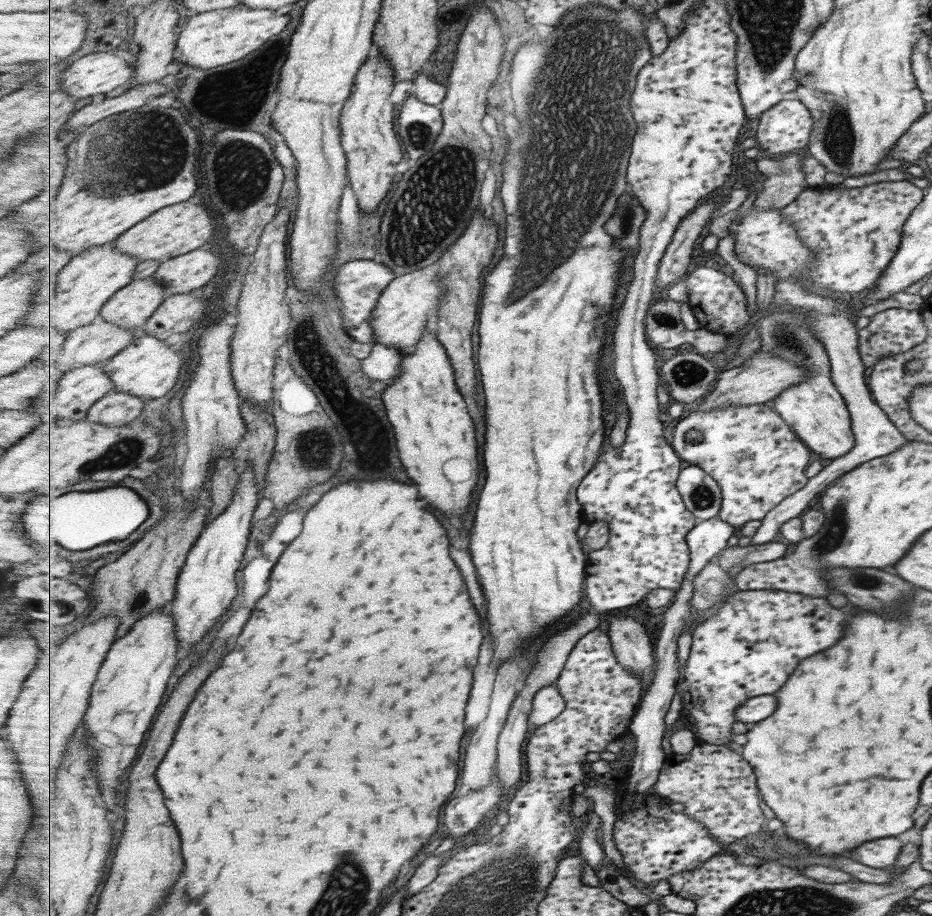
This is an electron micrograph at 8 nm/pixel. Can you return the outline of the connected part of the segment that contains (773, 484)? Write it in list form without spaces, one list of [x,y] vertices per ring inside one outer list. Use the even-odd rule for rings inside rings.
[[[723,405],[708,411],[693,411],[681,419],[674,428],[672,445],[683,458],[685,464],[699,465],[717,481],[722,488],[723,502],[718,517],[731,523],[735,528],[742,528],[745,523],[752,524],[763,520],[776,506],[787,497],[805,488],[810,478],[805,476],[809,452],[807,444],[794,431],[793,427],[783,420],[778,411],[763,405]],[[689,430],[698,430],[703,439],[701,442],[689,443],[685,434]]]

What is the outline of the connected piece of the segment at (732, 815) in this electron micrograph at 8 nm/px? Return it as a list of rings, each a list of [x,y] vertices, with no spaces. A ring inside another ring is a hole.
[[[701,742],[686,757],[672,758],[669,764],[662,768],[655,790],[671,802],[679,802],[684,805],[684,813],[705,823],[725,848],[728,844],[736,843],[737,840],[741,840],[749,834],[759,832],[763,828],[763,824],[767,822],[765,810],[761,806],[760,788],[753,766],[748,760],[745,760],[741,751],[729,750],[727,746],[719,747]]]

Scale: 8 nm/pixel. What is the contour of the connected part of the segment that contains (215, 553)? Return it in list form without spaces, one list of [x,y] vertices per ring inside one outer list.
[[[249,466],[240,475],[239,486],[235,490],[229,508],[213,522],[206,524],[203,534],[193,544],[187,556],[182,573],[179,574],[178,592],[170,605],[175,614],[175,624],[183,648],[193,648],[199,640],[203,640],[207,632],[221,620],[221,616],[227,614],[227,608],[239,596],[237,570],[241,568],[241,562],[245,558],[243,554],[247,552],[249,544],[249,528],[253,514],[257,510],[257,498],[259,498],[259,488],[255,488],[257,482],[255,472]]]

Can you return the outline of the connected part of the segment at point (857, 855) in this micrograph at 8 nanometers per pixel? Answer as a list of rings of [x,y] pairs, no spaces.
[[[896,837],[875,838],[859,846],[859,850],[853,850],[849,858],[873,868],[892,867],[901,847],[901,842]]]

